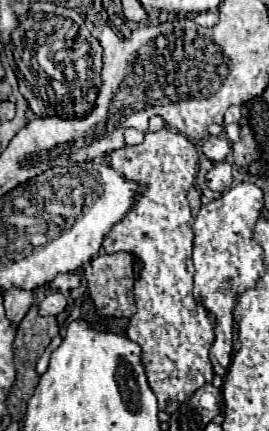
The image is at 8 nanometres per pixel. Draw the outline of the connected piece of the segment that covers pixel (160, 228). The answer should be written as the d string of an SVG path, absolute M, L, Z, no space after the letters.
M162 128L158 132L146 132L144 142L138 146L114 150L108 162L126 178L144 182L146 186L140 202L136 202L104 240L104 250L110 254L114 240L114 252L130 252L142 260L140 280L134 284L138 310L130 318L126 336L142 348L144 372L158 398L158 408L174 412L192 390L212 382L214 376L208 352L214 342L216 320L192 296L194 218L186 202L186 190L194 184L198 172L198 152L186 136Z

